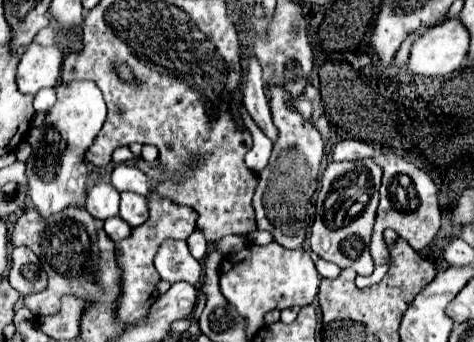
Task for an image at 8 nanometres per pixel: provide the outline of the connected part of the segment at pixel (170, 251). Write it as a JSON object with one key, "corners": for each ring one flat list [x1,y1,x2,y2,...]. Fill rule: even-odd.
{"corners":[[167,240,161,244,155,256,155,268,165,282,189,282,197,284,201,280,203,268,187,248,185,240]]}

